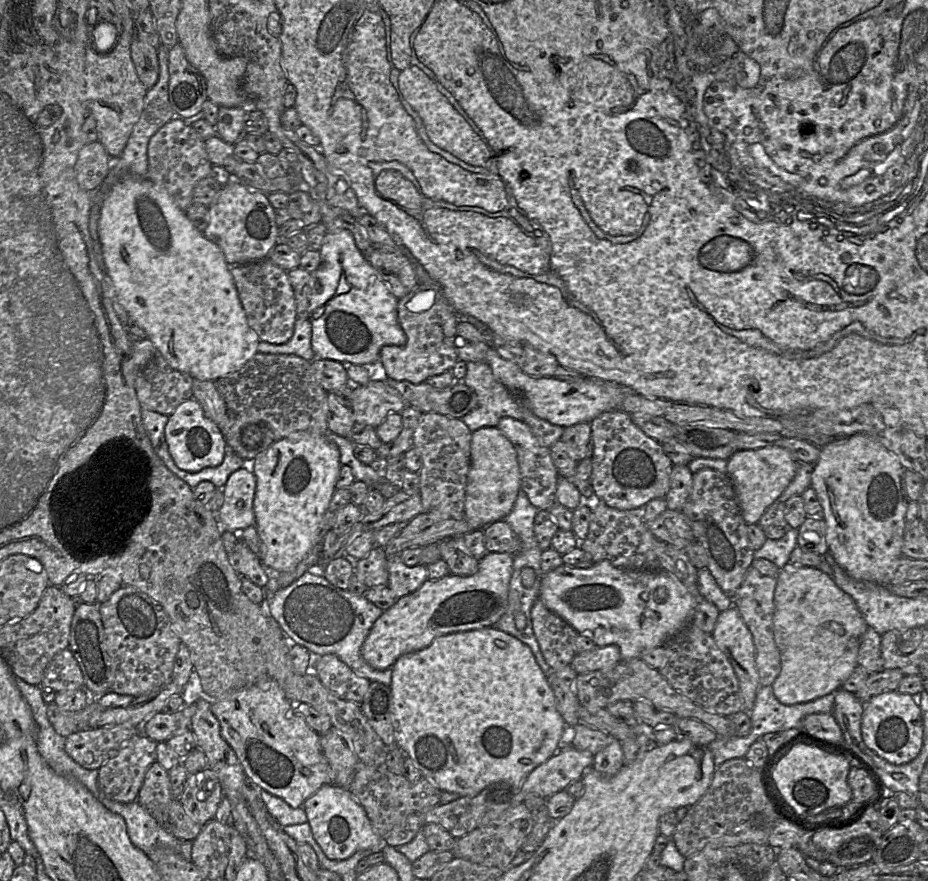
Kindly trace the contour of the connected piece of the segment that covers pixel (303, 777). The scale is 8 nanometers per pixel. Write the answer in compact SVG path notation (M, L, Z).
M265 677L250 687L215 700L211 703L211 710L220 723L222 737L235 752L251 784L283 799L293 808L299 808L307 798L332 781L331 769L321 747L321 736L295 712L295 706L274 679Z

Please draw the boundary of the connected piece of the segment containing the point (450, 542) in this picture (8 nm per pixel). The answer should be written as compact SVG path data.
M462 536L446 538L437 543L441 559L446 562L451 574L466 577L477 573L479 560L467 549Z

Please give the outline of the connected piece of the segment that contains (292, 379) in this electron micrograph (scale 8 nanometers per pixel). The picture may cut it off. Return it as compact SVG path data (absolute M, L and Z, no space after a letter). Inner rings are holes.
M256 352L238 371L218 378L214 385L228 410L265 422L275 441L297 431L324 435L328 430L329 392L317 382L311 361L299 356Z

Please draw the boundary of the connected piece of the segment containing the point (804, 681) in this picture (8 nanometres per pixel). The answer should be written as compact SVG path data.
M788 562L777 575L774 605L773 635L781 660L781 671L771 686L775 698L784 705L802 704L840 689L858 666L861 638L869 627L853 598L820 569Z

